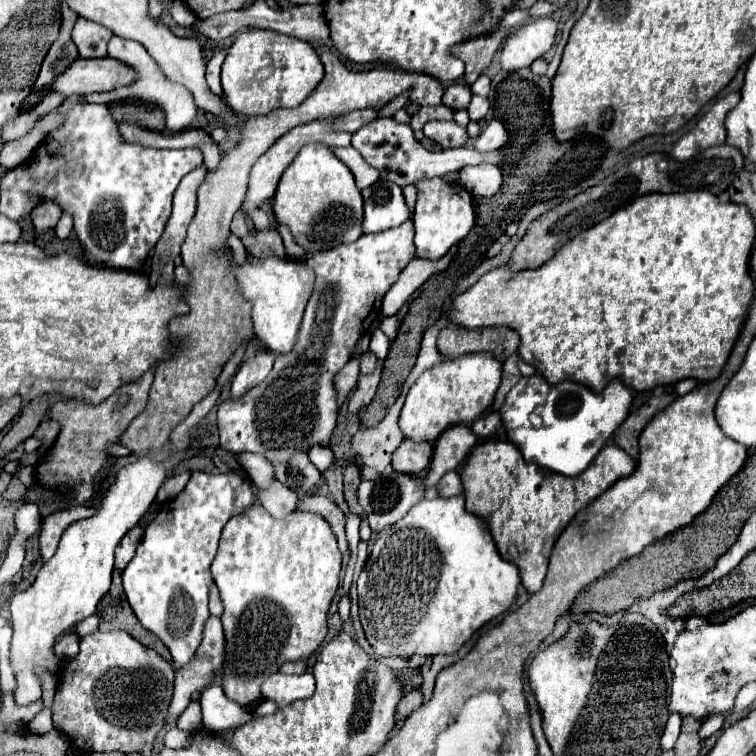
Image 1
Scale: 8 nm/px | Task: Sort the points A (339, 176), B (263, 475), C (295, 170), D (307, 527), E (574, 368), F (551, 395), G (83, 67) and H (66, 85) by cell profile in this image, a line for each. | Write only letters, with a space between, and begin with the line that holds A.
A C
B
D
E
F
G H

